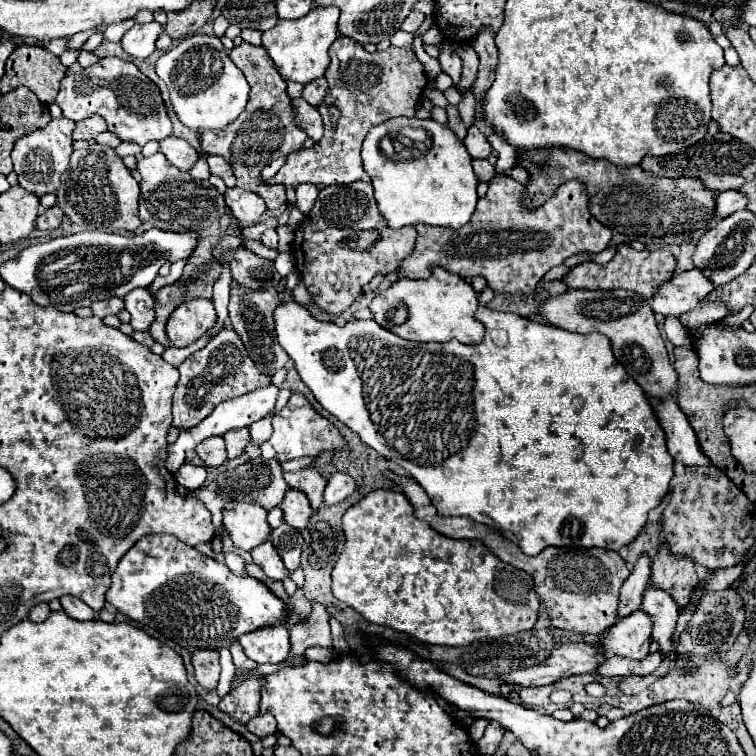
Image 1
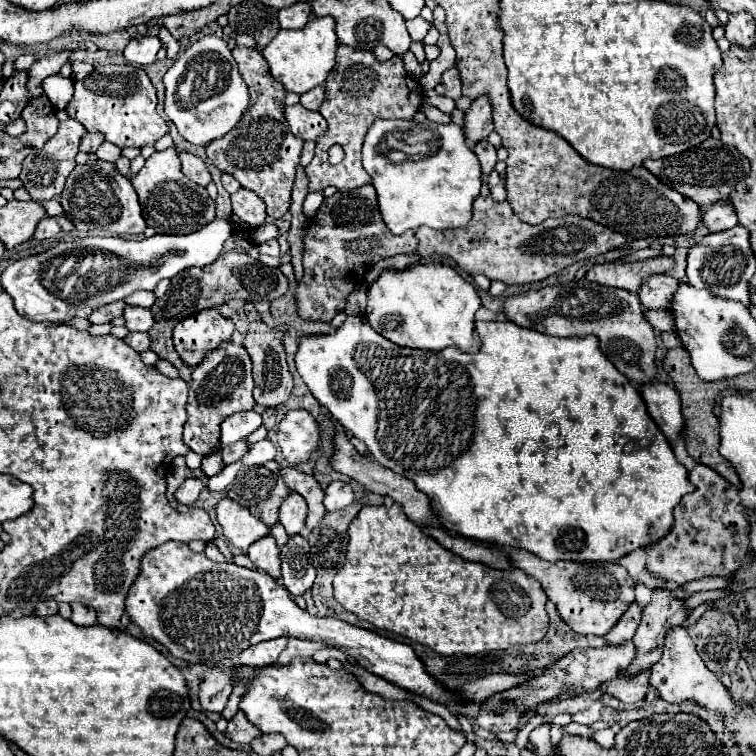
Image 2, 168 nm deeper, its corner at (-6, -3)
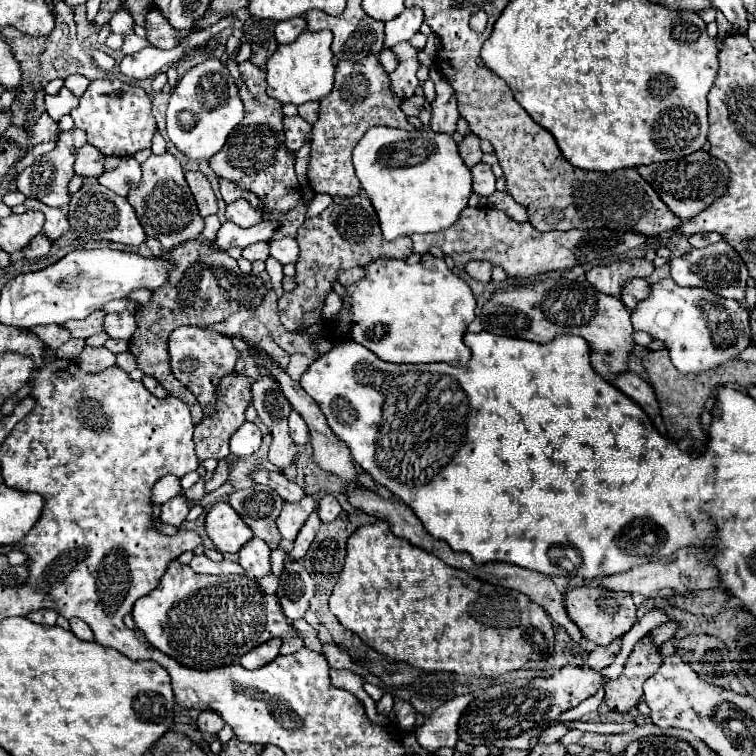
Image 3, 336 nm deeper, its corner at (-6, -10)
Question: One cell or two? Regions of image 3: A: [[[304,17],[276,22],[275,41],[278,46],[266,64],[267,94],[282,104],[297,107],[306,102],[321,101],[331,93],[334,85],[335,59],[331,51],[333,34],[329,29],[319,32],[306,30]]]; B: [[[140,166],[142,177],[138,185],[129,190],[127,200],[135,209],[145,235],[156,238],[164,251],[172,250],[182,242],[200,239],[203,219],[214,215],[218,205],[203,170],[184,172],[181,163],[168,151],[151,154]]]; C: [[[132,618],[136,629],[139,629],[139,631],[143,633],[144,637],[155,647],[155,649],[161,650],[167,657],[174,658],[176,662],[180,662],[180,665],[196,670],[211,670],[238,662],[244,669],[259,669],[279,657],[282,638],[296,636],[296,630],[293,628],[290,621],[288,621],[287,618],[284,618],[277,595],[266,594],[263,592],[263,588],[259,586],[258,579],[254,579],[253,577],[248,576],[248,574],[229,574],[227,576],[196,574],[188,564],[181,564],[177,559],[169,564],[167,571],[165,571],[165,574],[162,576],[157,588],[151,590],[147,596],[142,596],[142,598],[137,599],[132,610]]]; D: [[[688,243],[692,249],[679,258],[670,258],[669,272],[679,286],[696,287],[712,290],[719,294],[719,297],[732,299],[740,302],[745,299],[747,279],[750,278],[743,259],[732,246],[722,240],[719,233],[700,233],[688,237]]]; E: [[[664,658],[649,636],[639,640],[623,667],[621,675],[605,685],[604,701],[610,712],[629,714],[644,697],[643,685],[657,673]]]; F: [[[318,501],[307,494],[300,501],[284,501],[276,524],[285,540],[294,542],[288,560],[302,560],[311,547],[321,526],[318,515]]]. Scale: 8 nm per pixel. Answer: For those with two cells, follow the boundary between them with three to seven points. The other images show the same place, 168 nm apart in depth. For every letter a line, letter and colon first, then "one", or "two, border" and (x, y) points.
A: two, border (305, 30), (294, 40), (278, 45)
B: two, border (184, 172), (185, 181), (196, 203), (197, 211), (203, 218)
C: two, border (281, 638), (273, 637), (256, 645), (239, 661)
D: two, border (721, 240), (707, 244), (704, 247), (692, 249)
E: one
F: two, border (316, 510), (306, 518), (304, 524), (297, 531), (294, 541)

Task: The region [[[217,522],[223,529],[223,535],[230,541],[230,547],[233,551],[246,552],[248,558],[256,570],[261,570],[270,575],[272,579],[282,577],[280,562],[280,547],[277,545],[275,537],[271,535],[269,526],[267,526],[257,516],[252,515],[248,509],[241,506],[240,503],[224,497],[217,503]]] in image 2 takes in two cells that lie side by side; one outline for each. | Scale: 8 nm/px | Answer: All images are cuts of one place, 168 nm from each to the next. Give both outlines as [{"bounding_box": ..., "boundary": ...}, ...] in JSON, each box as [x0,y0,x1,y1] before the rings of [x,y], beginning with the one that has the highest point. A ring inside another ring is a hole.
[{"bounding_box":[217,497,270,552],"boundary":[[[224,497],[217,503],[217,522],[233,551],[246,552],[251,544],[270,534],[270,528],[240,503]]]},{"bounding_box":[246,534,282,579],"boundary":[[[267,534],[267,537],[255,541],[248,547],[246,554],[256,570],[264,571],[272,579],[282,577],[280,547],[273,535]]]}]

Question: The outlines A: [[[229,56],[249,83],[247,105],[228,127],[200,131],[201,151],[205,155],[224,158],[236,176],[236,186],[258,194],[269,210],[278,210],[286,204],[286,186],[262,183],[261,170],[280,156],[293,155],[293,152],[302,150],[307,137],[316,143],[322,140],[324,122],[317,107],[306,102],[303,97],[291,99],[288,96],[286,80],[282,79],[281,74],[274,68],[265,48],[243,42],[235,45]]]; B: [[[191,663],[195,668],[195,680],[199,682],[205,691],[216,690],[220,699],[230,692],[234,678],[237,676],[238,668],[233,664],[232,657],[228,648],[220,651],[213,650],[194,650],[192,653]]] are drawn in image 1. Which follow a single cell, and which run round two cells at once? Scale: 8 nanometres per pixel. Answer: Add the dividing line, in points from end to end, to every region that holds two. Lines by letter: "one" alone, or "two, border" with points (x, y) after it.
A: two, border (292, 99), (293, 122), (307, 136)
B: two, border (218, 651), (219, 678), (216, 689)

